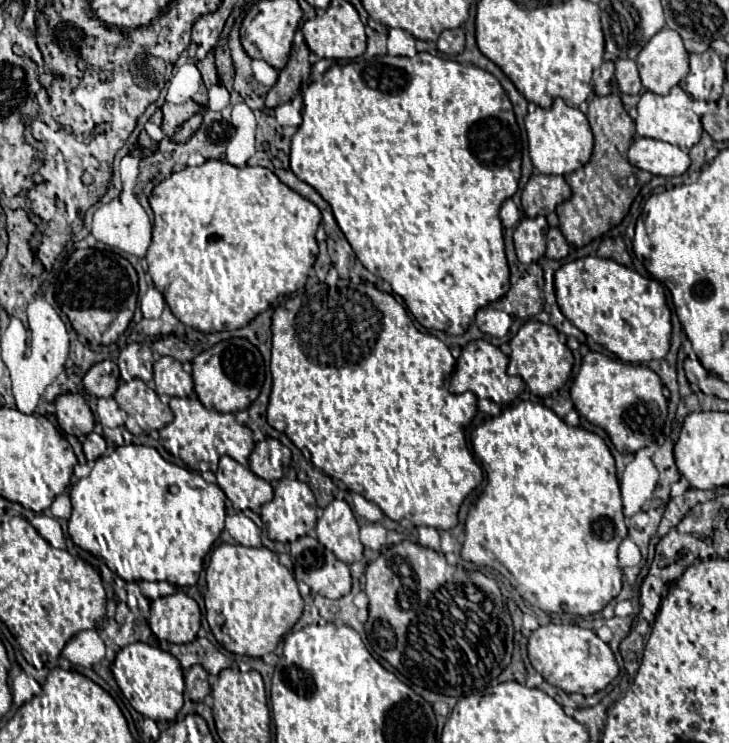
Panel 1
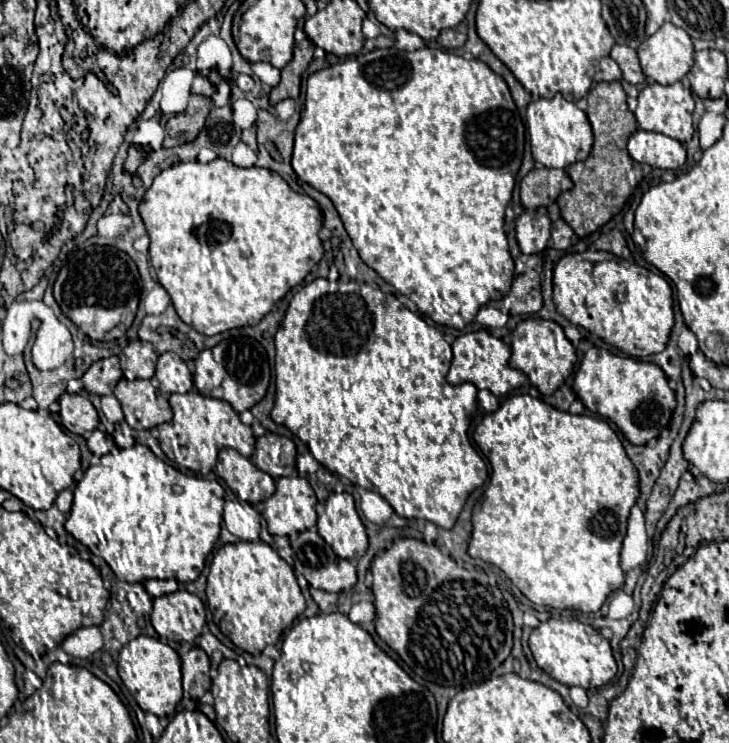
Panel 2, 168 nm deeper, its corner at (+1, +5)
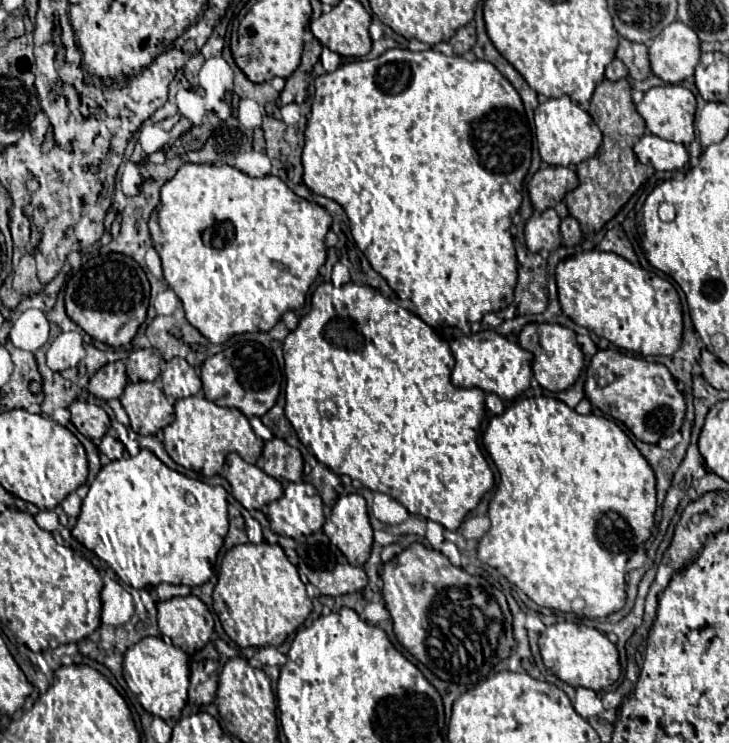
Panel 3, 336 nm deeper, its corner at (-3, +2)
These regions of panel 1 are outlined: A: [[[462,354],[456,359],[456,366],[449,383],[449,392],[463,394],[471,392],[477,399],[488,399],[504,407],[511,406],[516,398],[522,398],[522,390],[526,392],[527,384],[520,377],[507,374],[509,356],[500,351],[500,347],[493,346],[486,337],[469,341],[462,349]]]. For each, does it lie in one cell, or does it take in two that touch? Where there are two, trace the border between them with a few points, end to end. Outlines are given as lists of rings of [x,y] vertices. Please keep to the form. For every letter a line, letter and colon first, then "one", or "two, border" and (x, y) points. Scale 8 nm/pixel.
A: one

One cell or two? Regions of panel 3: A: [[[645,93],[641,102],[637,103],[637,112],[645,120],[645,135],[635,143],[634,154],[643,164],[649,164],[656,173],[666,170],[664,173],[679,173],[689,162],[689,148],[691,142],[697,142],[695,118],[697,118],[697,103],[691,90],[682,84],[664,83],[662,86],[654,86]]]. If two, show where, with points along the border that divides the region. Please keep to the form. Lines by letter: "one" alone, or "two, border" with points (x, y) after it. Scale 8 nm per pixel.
A: two, border (647, 132), (654, 133), (676, 143), (682, 143), (688, 148)

